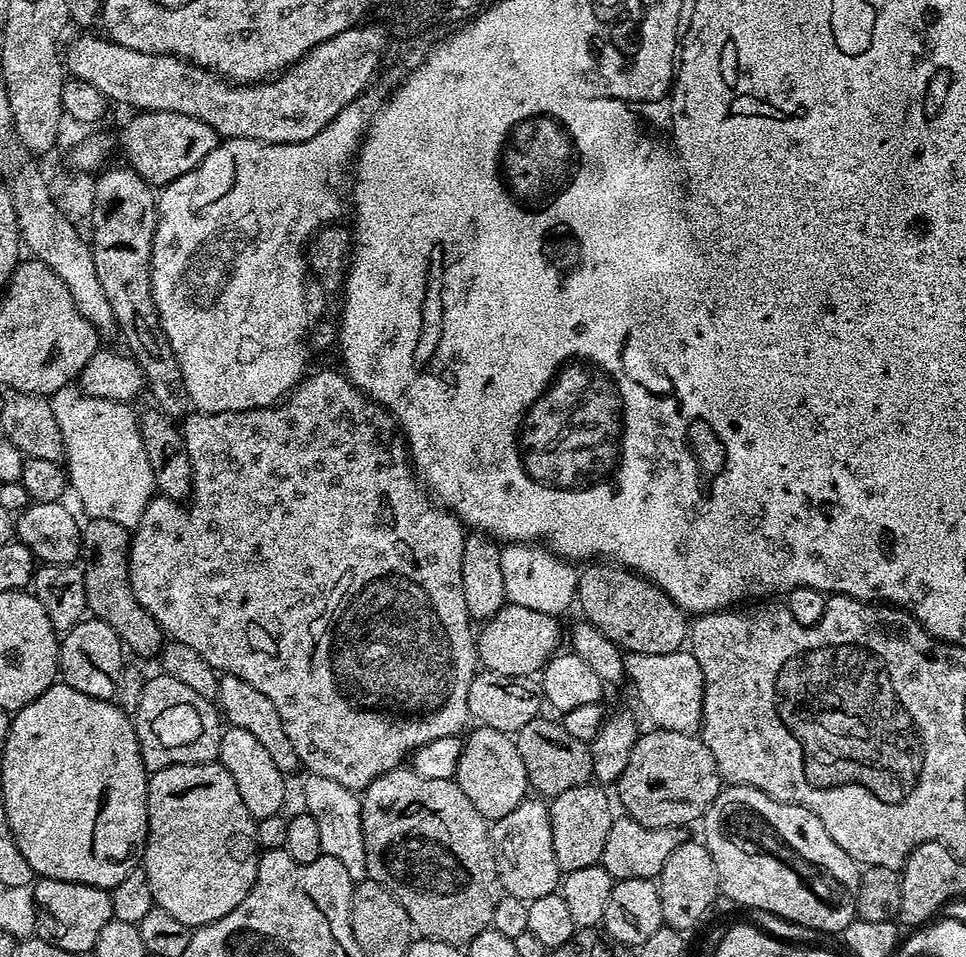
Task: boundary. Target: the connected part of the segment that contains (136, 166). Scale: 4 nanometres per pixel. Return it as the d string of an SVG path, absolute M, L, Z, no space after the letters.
M140 110L120 132L120 148L127 167L136 171L147 183L163 186L182 174L194 170L218 143L216 131L206 122L181 112L149 112Z

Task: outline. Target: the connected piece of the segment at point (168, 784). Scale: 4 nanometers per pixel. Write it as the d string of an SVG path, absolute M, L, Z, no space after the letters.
M219 762L175 764L151 773L148 777L148 842L144 846L142 867L150 882L155 907L178 918L195 930L218 918L226 918L256 881L261 849L256 843L256 819L246 810L238 785Z

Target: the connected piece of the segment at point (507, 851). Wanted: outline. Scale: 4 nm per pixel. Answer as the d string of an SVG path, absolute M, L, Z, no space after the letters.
M525 798L506 814L506 818L495 821L490 828L492 849L496 852L496 865L500 871L500 887L507 895L526 901L557 891L562 879L558 858L554 856L548 804L540 798L532 799Z

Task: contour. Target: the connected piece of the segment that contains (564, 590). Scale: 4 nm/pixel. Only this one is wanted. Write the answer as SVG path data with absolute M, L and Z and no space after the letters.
M508 542L500 549L502 582L506 586L507 603L538 610L538 614L559 617L568 607L573 607L578 596L578 572L569 561L555 552L532 542Z

